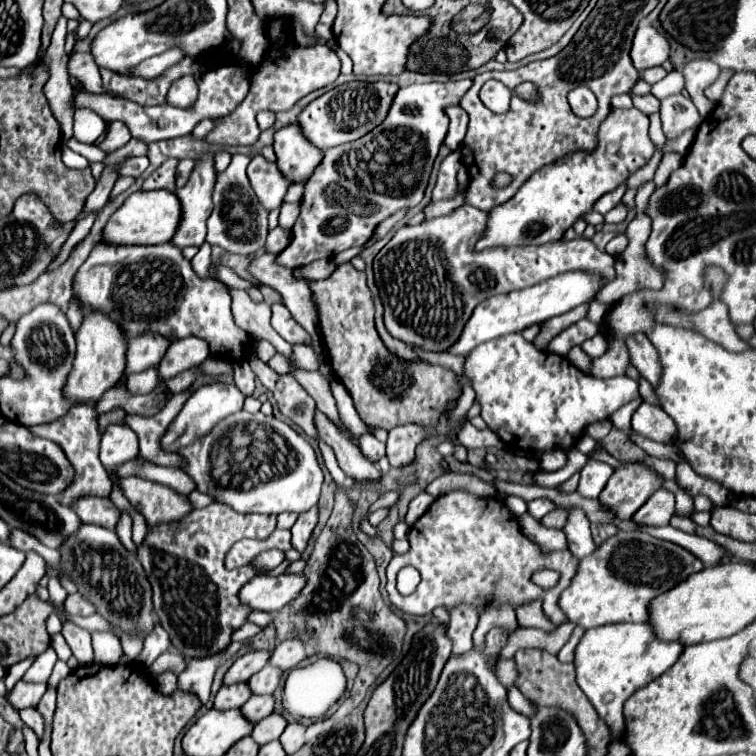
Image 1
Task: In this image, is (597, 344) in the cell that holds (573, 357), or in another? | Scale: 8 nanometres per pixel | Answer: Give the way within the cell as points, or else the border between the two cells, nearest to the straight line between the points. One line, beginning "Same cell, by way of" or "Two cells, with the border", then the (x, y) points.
Two cells, with the border (582, 346), (582, 349), (593, 360)

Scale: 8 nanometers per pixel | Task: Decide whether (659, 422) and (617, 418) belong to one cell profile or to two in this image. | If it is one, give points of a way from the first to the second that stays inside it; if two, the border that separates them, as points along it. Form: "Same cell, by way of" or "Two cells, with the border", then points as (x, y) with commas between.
Two cells, with the border (631, 430), (631, 416), (634, 414), (634, 411), (636, 411), (636, 409), (643, 403), (643, 401)

